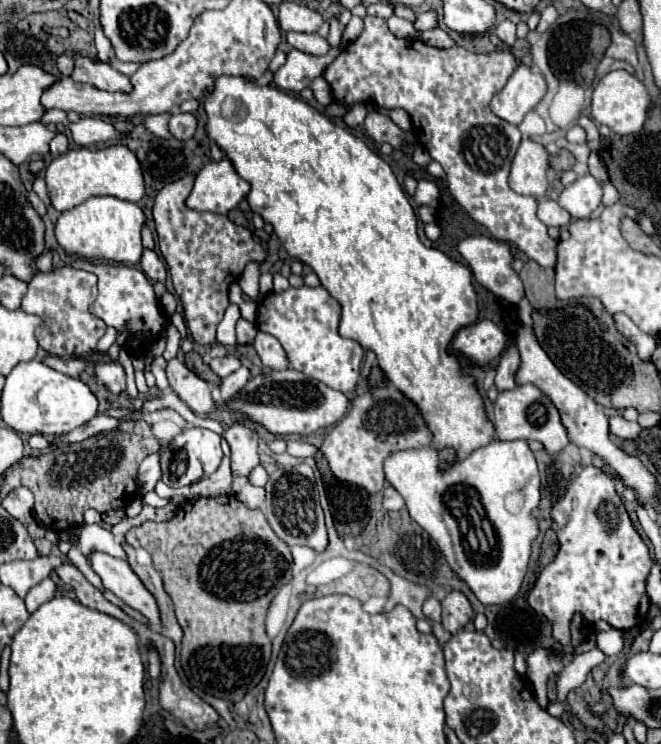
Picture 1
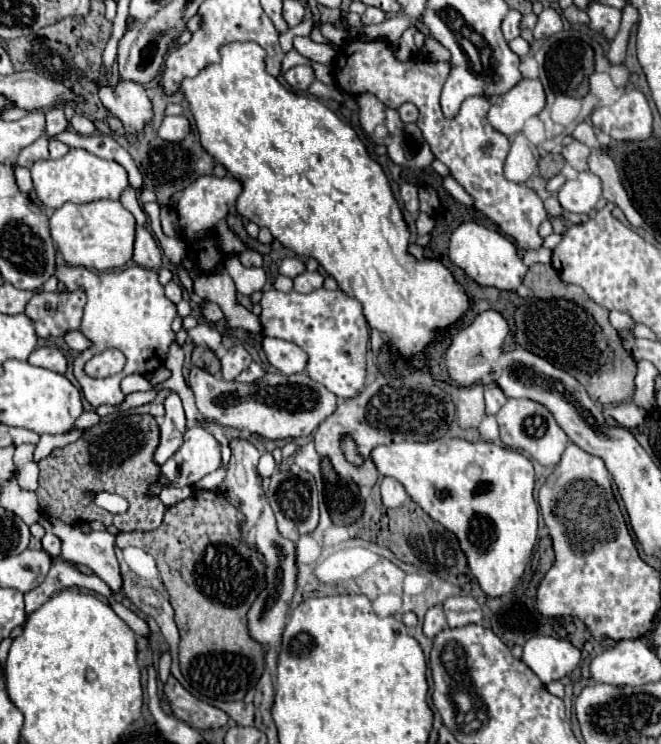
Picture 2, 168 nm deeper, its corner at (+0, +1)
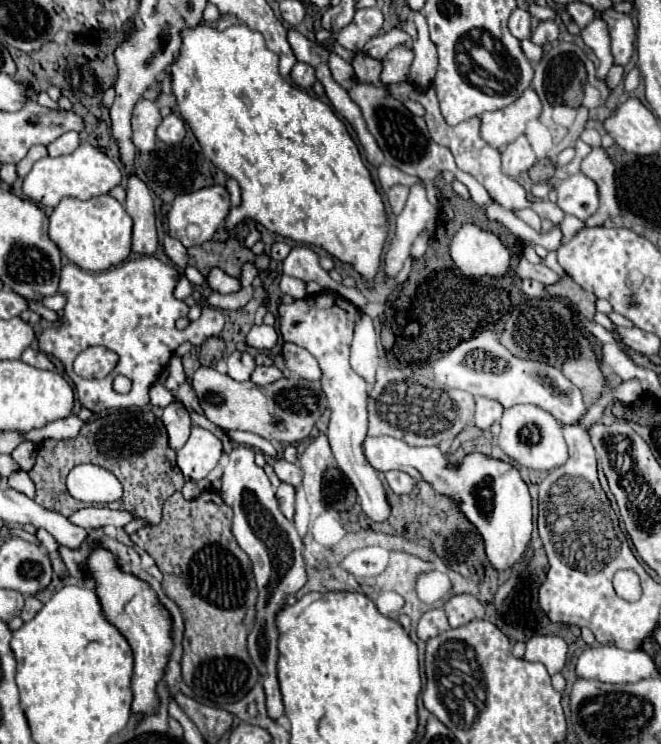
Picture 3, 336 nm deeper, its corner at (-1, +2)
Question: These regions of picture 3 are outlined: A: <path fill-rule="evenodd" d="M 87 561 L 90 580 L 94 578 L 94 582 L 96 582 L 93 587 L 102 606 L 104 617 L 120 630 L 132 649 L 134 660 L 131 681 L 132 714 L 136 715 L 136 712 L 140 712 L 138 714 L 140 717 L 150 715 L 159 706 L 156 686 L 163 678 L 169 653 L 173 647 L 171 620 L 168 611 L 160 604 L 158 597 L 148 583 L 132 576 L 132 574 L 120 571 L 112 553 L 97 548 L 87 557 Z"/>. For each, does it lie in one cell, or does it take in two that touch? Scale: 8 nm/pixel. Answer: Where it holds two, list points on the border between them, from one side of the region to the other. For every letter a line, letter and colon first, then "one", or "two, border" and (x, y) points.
A: one

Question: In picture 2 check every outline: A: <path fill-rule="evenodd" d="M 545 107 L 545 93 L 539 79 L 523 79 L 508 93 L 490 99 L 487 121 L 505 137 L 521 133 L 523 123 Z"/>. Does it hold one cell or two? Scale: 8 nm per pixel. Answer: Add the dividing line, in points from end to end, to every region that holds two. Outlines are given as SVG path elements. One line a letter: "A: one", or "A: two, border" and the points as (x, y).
A: one

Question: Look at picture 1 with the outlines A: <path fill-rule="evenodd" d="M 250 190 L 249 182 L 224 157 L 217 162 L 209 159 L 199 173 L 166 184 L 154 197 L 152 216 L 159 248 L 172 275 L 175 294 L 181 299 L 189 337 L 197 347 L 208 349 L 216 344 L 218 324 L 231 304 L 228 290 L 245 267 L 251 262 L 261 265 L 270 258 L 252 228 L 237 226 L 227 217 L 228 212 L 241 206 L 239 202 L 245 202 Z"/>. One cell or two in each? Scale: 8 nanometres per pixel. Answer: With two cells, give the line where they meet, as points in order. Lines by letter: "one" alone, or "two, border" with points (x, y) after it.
A: two, border (196, 173), (185, 203), (192, 209), (224, 213), (226, 215)

